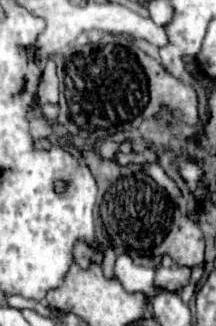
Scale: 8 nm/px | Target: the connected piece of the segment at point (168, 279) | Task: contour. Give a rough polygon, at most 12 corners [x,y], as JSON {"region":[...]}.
{"region":[[160,267],[156,286],[178,291],[191,275],[187,267]]}

